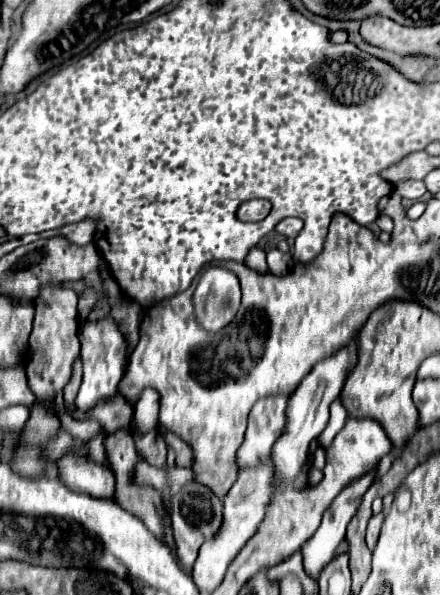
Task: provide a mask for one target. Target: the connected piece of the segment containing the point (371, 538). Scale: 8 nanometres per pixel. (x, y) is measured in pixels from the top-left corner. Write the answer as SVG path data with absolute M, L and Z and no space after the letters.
M378 513L378 515L372 515L372 519L370 519L370 523L368 523L368 531L366 531L366 545L368 545L368 549L370 549L370 551L376 547L378 533L380 533L380 527L382 527L382 521L384 521L384 513Z

